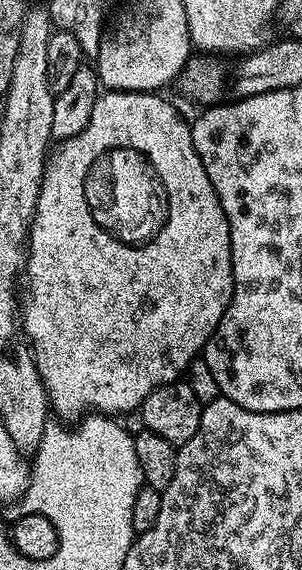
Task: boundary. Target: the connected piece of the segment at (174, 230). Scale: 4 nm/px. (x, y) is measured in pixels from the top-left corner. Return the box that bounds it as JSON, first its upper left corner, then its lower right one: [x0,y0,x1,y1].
[22,121,232,421]

